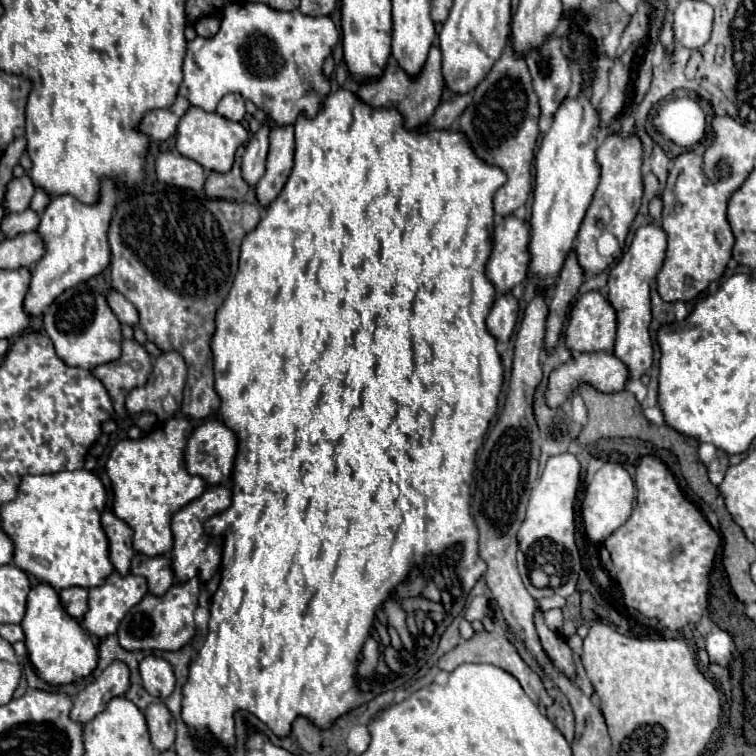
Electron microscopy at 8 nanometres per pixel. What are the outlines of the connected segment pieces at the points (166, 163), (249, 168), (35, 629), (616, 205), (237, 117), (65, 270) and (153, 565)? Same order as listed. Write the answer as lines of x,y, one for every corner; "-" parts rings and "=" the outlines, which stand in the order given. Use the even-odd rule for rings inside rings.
162,152
156,158
156,176
162,184
188,190
202,190
206,182
204,168
198,162
172,152
=
264,122
246,144
246,152
242,156
242,176
250,186
256,186
260,176
264,174
266,154
270,146
270,130
270,122
=
38,584
28,594
26,616
22,620
26,634
26,650
36,674
52,686
64,686
72,682
82,682
88,678
98,664
98,650
92,638
82,630
82,626
64,612
58,600
58,592
48,584
=
618,134
606,136
596,152
596,164
600,166
600,182
594,192
592,204
586,212
586,218
578,230
576,244
574,244
574,254
578,258
578,264
584,270
584,274
600,274
620,256
620,254
616,254
616,256
604,258
598,254
596,240
600,238
602,232
614,234
620,248
624,248
630,222
634,220
634,216
638,212
640,198
642,198
642,174
640,174
642,146
640,146
640,140
632,134
626,138
620,138
=
226,94
226,96
220,100
216,112
218,112
220,116
232,120
232,122
242,122
244,116
246,116
244,98
242,98
240,94
=
106,180
102,184
100,202
98,204
82,204
74,196
56,196
46,206
44,214
40,216
38,234
44,240
44,258
34,266
32,280
28,294
24,298
24,312
30,318
40,318
46,308
68,288
76,286
80,280
88,280
96,274
100,274
108,262
110,262
110,246
108,246
108,226
112,218
116,202
116,186
114,182
=
136,554
132,558
132,574
144,576
148,580
148,590
154,596
164,596
166,590
174,584
174,574
168,556
148,558
144,554

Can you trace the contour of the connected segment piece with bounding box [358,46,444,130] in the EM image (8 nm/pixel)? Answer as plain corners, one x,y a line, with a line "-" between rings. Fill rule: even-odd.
432,46
424,70
416,78
410,78
396,64
396,60
390,58
388,60
388,66
386,66
386,70
382,74
382,78
376,80
376,82
372,82
372,84
364,84
358,90
358,98
362,102
368,102
368,106
376,106
376,108
396,108
396,110
400,110
400,114
404,114
404,126
408,126
408,130
410,128
416,128
416,126
424,124
432,116
434,108
440,102
440,96
442,96
442,90
444,90
444,80
442,80
440,64
442,64
440,50
436,46

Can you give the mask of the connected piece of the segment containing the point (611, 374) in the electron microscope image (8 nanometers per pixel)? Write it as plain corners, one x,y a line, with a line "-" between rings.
574,352
572,360
562,364
560,368
556,368
550,374
550,382
548,382
548,392
546,392
546,400
548,406
556,408
560,406
570,394
572,390
580,384
580,382
588,382
592,384
596,390
600,392
620,392
626,388
626,382
630,378
630,370
628,366
624,366
624,362
620,362
620,358
616,358
610,352

